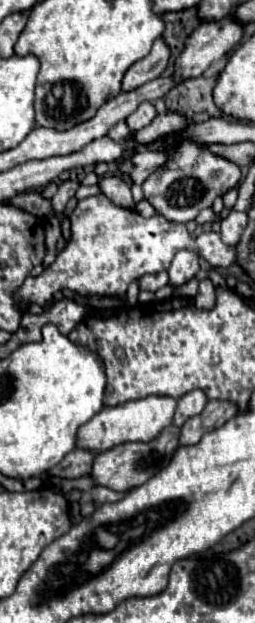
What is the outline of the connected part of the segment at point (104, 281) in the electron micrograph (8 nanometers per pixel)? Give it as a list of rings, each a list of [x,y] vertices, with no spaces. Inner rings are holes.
[[[98,194],[78,202],[78,206],[72,212],[72,236],[66,248],[56,256],[54,264],[48,266],[40,276],[28,276],[16,294],[22,300],[40,306],[44,306],[52,298],[52,294],[56,294],[62,288],[78,292],[80,296],[124,296],[128,284],[134,278],[168,268],[174,254],[184,248],[204,256],[204,260],[216,268],[228,268],[238,262],[236,248],[226,246],[220,234],[212,230],[202,232],[198,238],[192,238],[184,224],[168,222],[166,218],[162,218],[162,214],[142,218],[136,210],[120,208],[104,194]]]

